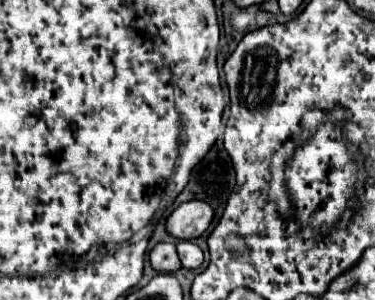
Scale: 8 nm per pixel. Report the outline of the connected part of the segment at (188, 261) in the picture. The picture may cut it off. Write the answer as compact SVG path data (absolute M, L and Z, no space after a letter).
M179 242L177 252L183 262L183 268L187 268L187 270L199 268L203 264L203 250L193 242Z

